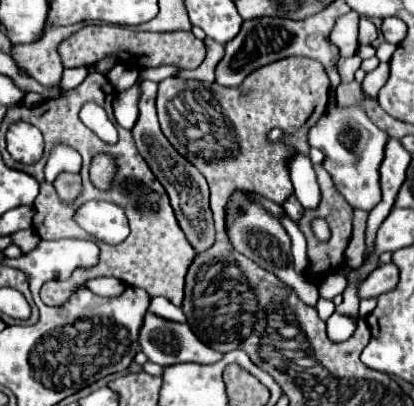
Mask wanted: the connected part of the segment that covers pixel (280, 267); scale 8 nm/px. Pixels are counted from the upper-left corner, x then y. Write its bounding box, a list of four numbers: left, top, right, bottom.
[225,189,319,307]

